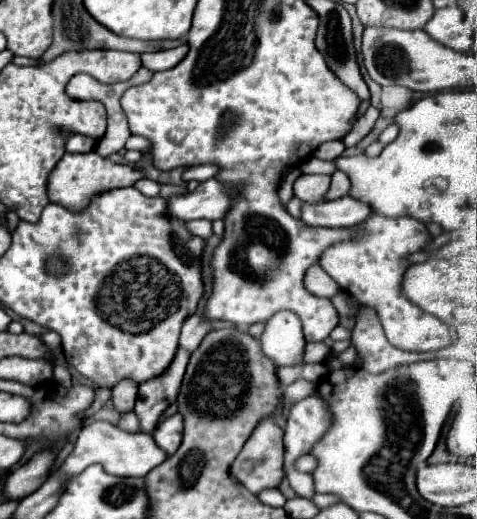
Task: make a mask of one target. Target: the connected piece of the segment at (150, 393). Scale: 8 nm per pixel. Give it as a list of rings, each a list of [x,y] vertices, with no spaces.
[[[178,350],[174,356],[174,362],[168,370],[168,374],[162,374],[150,382],[144,382],[138,386],[138,398],[136,398],[136,408],[134,414],[140,420],[140,430],[142,432],[152,432],[164,414],[164,410],[176,402],[182,386],[182,378],[186,372],[190,354],[186,350]]]

